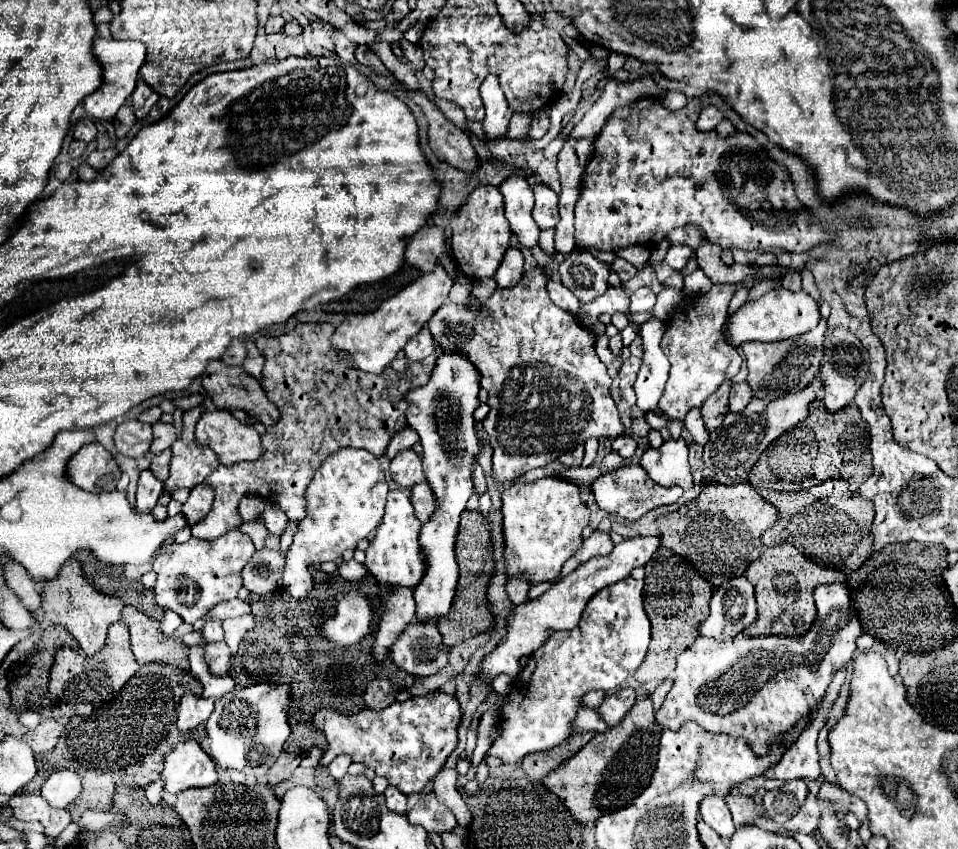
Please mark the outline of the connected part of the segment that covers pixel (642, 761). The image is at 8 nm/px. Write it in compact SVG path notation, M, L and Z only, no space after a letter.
M646 694L630 708L620 724L596 734L578 754L564 760L554 772L550 772L544 784L568 806L578 822L594 822L604 814L624 808L644 792L656 770L660 736L662 726L658 726L650 694Z

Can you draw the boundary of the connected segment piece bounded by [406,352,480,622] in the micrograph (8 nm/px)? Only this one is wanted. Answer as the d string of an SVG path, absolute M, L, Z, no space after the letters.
M442 352L438 356L432 378L426 386L414 388L406 394L408 402L408 426L412 426L424 448L424 472L428 484L438 500L438 510L432 520L422 526L422 552L426 552L426 576L422 584L414 590L416 600L416 620L418 622L438 622L446 616L452 606L454 590L458 584L458 564L454 556L454 542L458 534L460 514L466 508L468 498L474 492L472 464L478 454L478 436L474 428L474 410L478 402L478 370L466 360L466 356L456 352Z

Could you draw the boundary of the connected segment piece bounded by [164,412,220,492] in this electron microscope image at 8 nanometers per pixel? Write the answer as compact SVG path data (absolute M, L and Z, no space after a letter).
M184 412L184 432L172 444L172 464L170 464L170 478L164 482L164 490L174 490L174 482L180 488L192 488L201 484L204 478L218 468L216 454L210 448L200 446L194 440L194 426L198 422L198 412Z

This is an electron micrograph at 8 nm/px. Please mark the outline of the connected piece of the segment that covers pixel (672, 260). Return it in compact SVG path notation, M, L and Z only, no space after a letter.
M672 246L664 258L666 264L670 264L674 270L682 270L684 264L688 262L688 258L694 254L694 250L690 246Z

